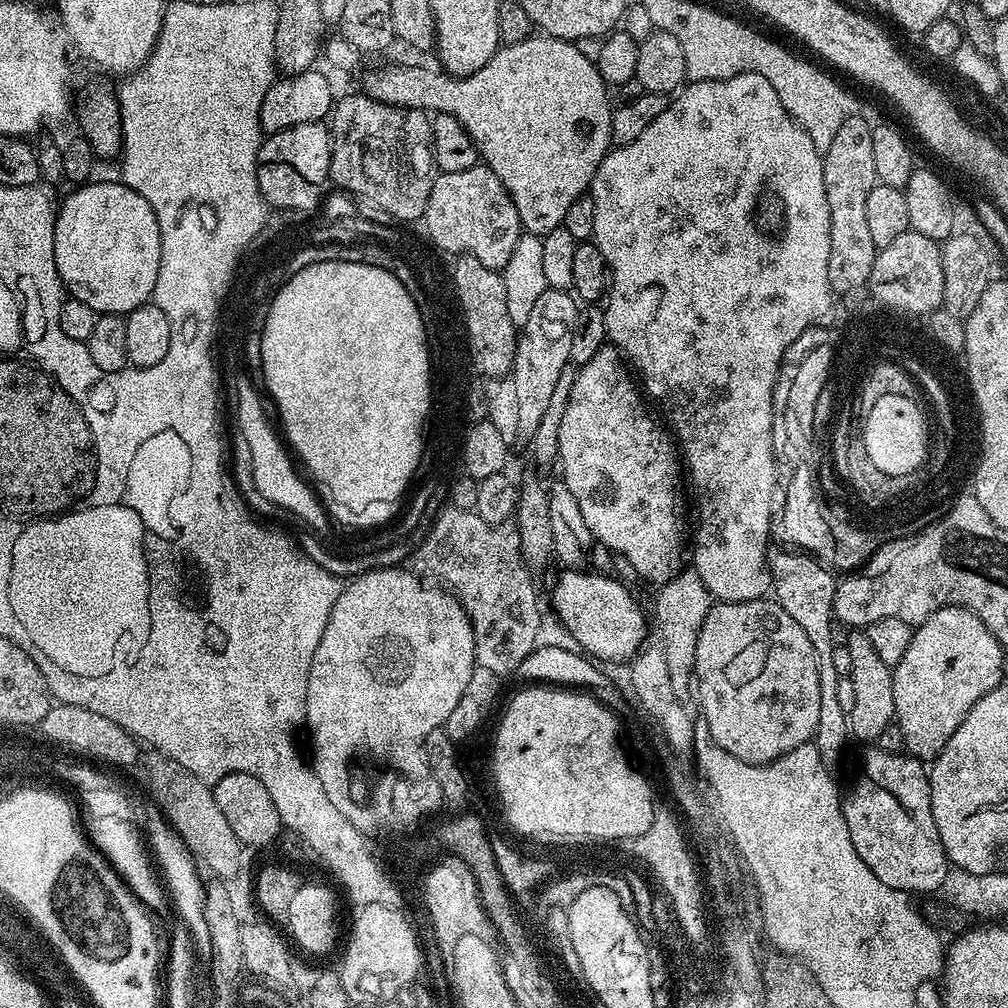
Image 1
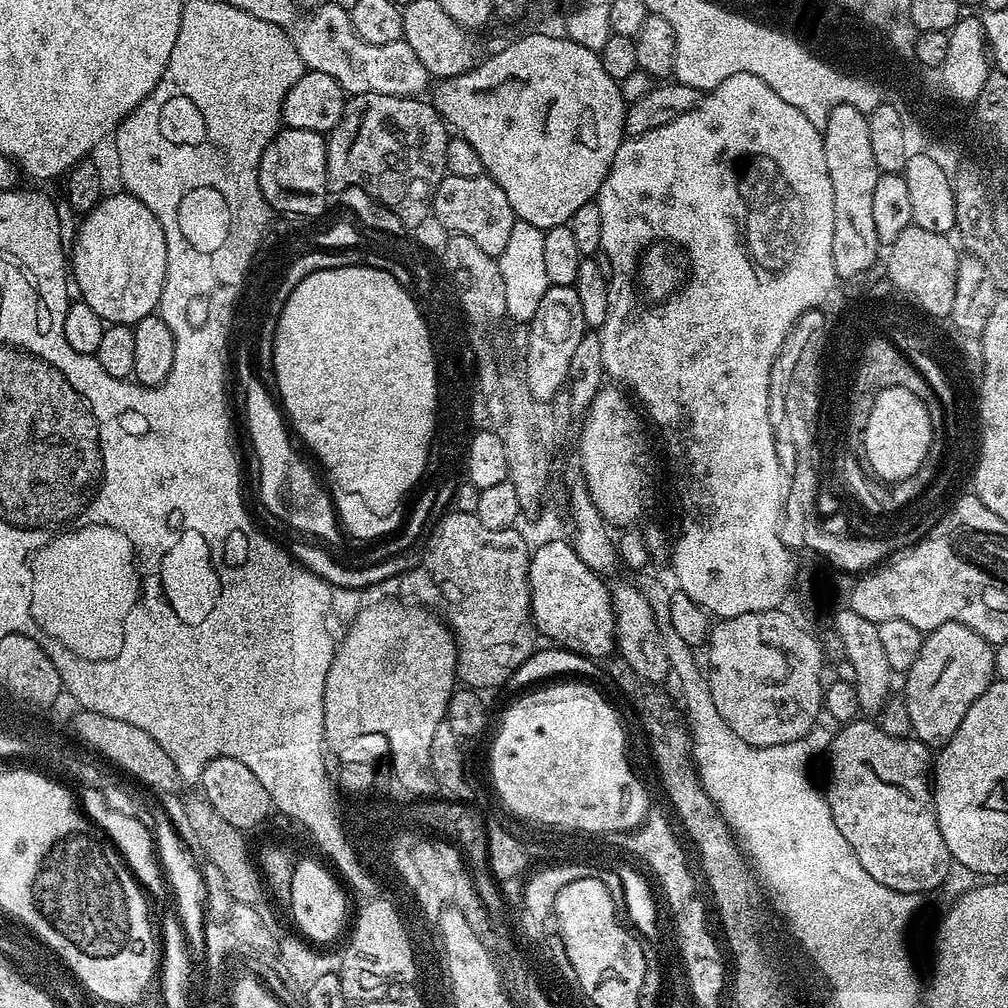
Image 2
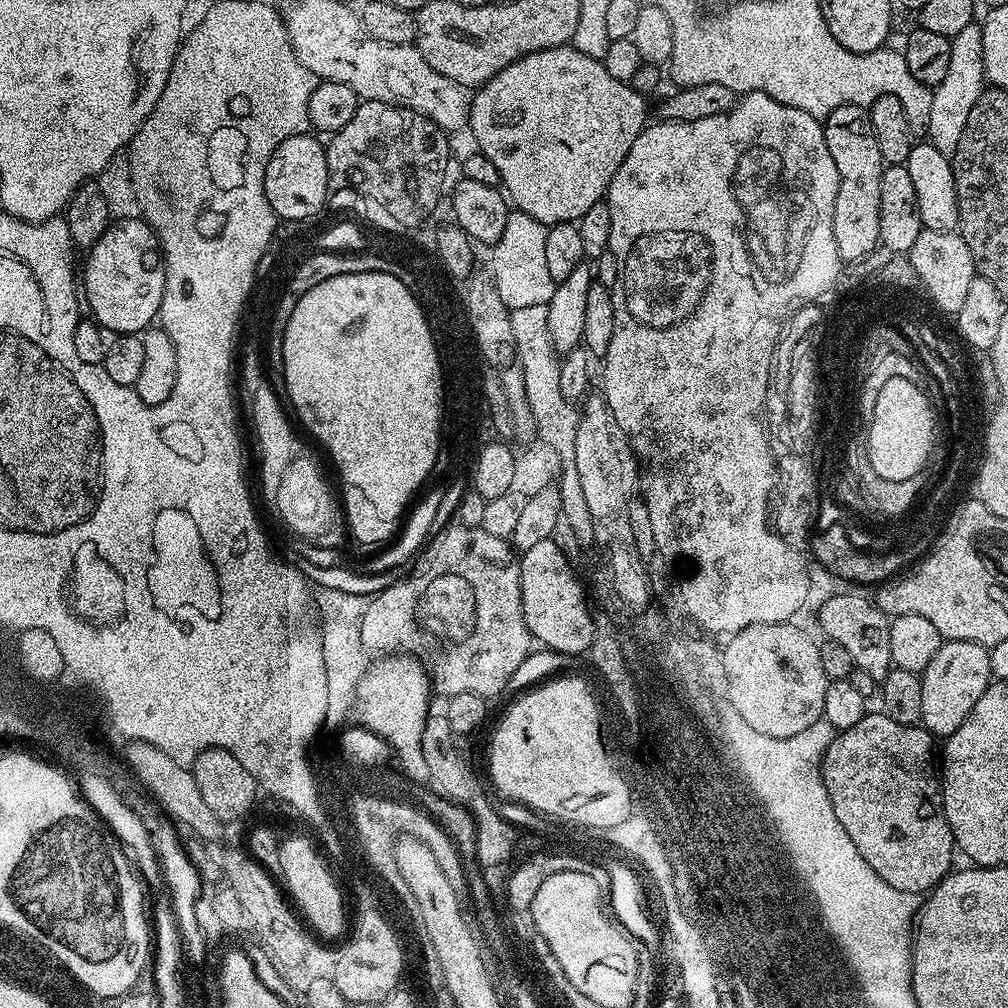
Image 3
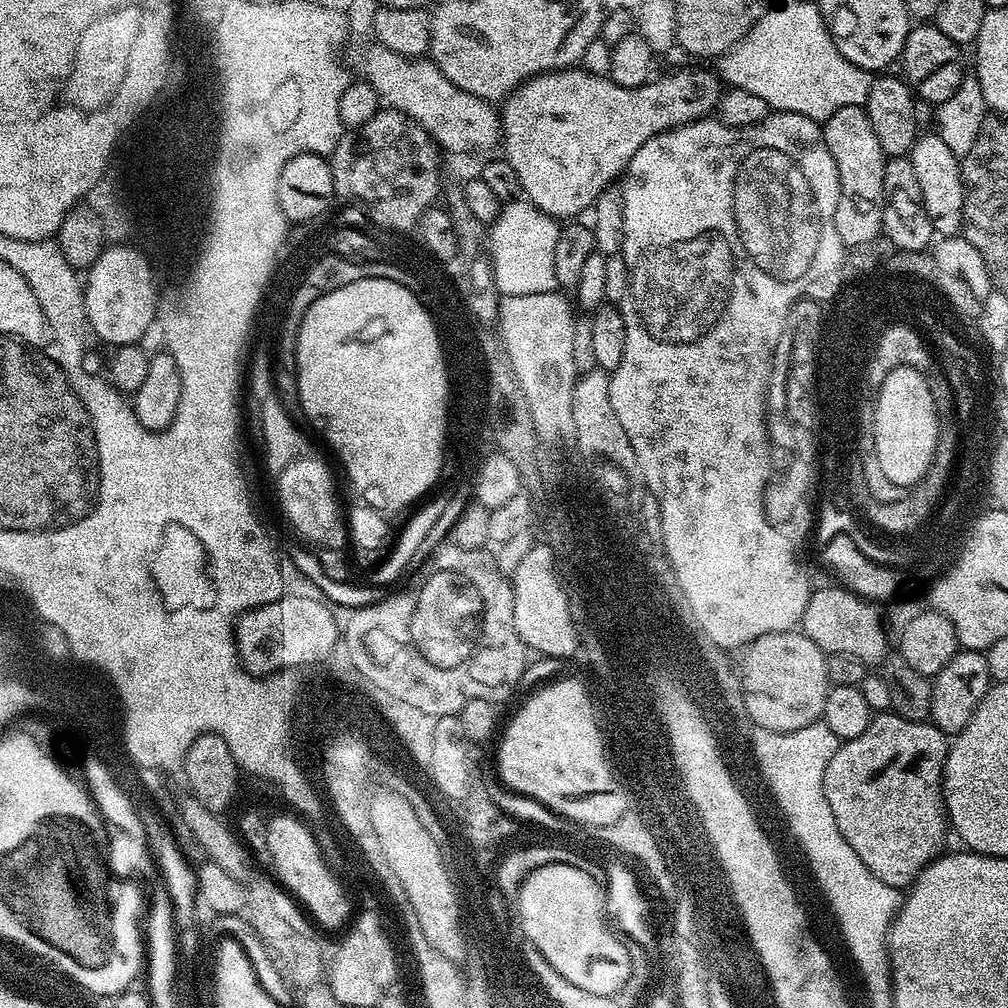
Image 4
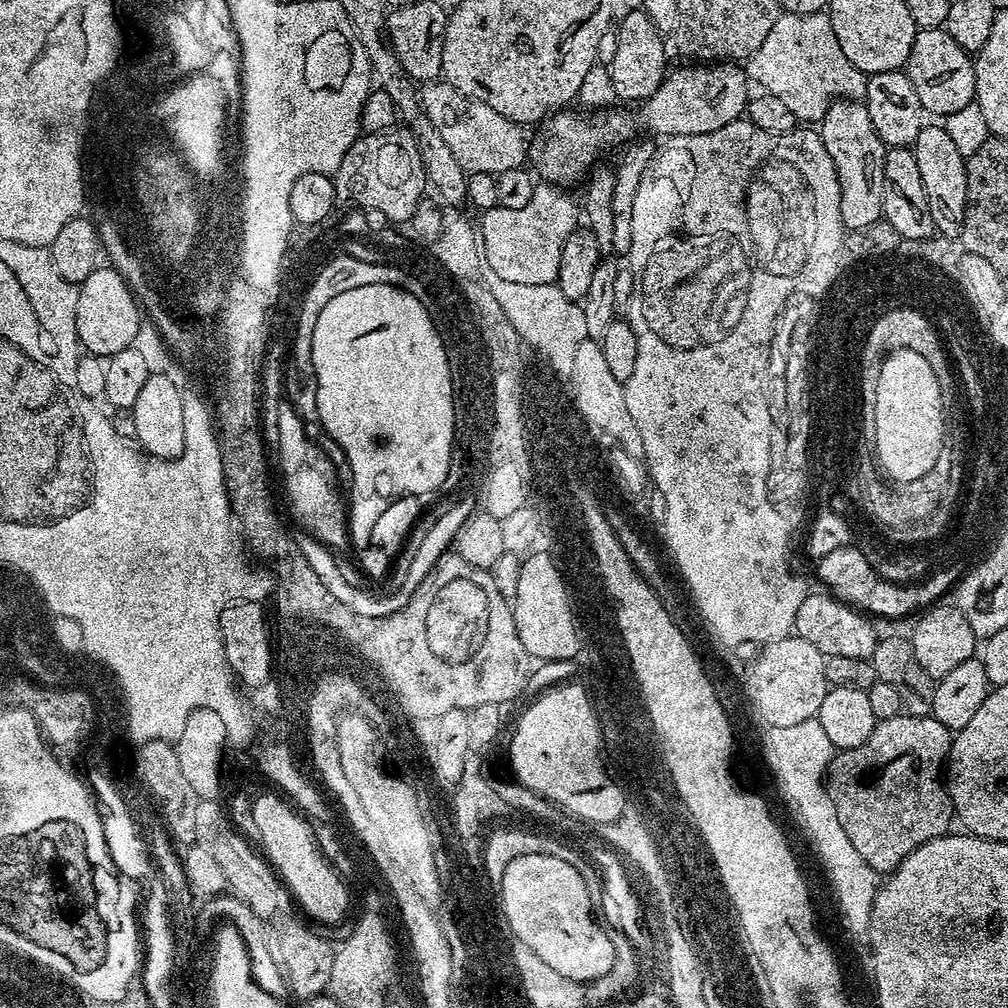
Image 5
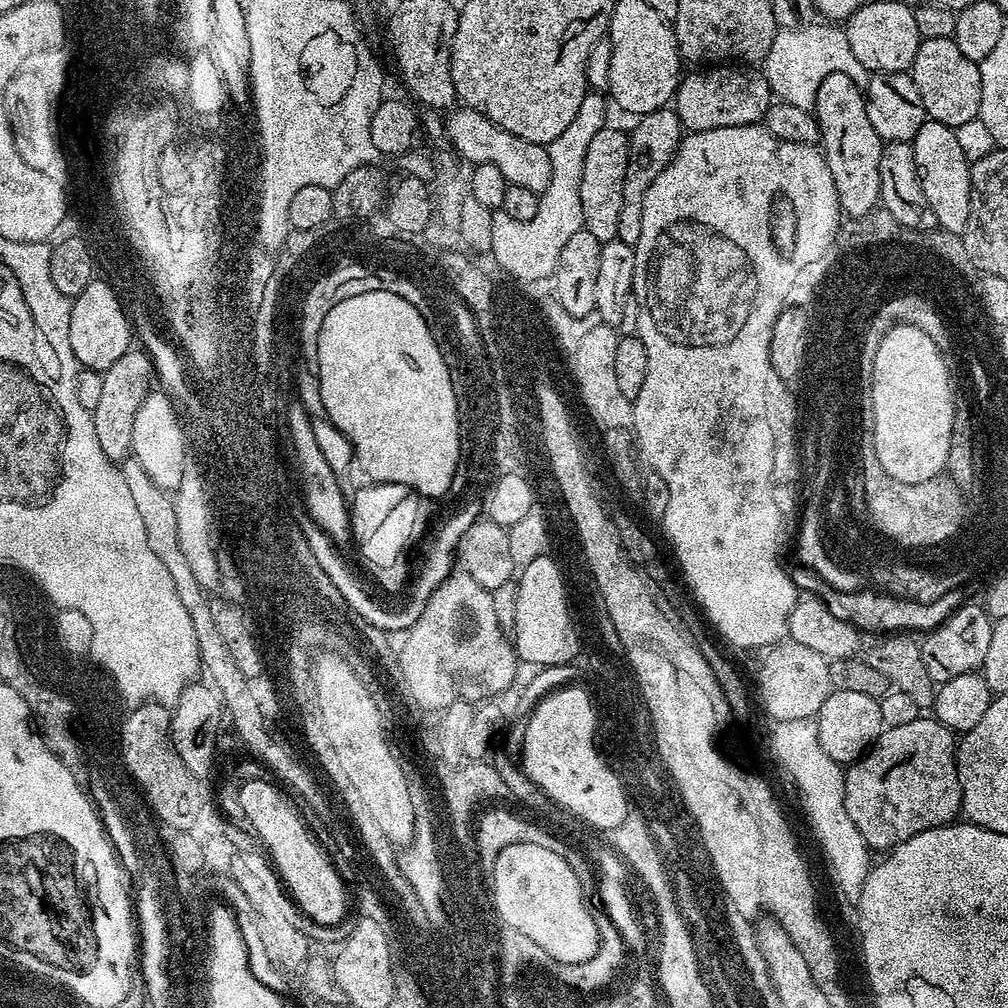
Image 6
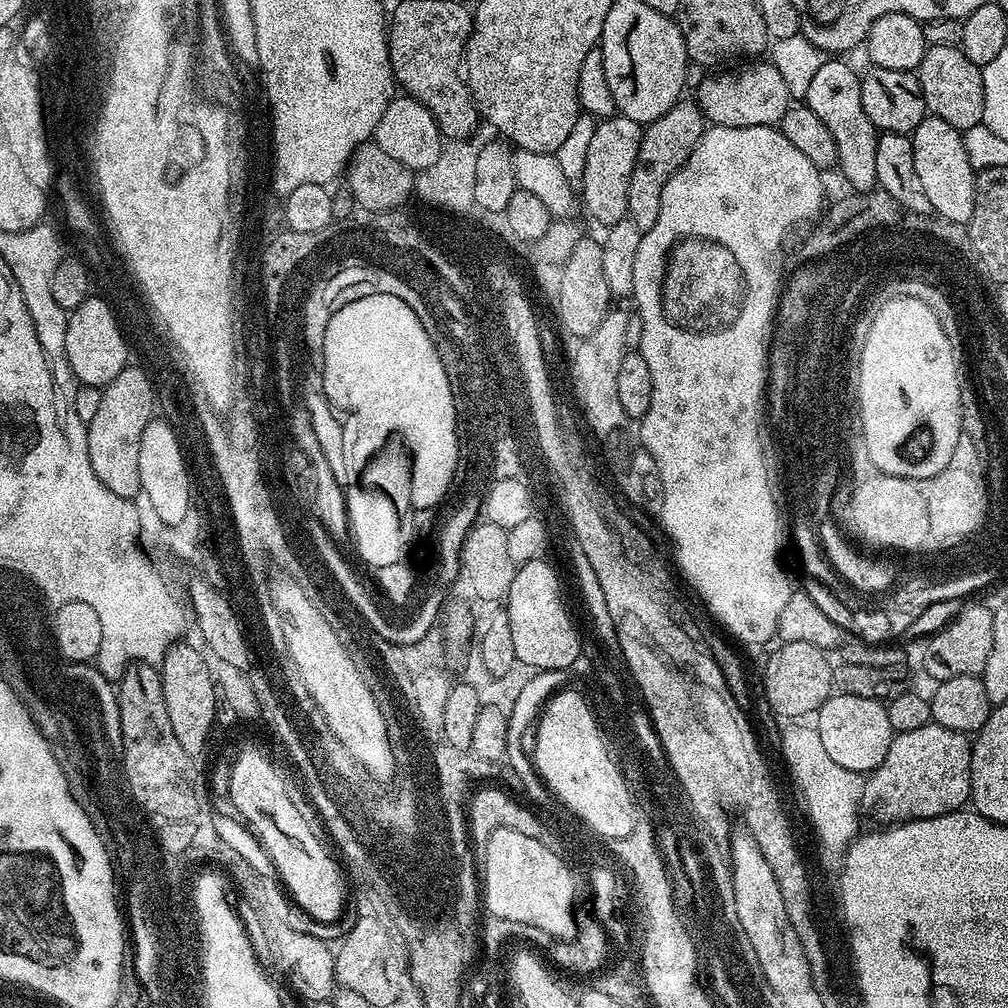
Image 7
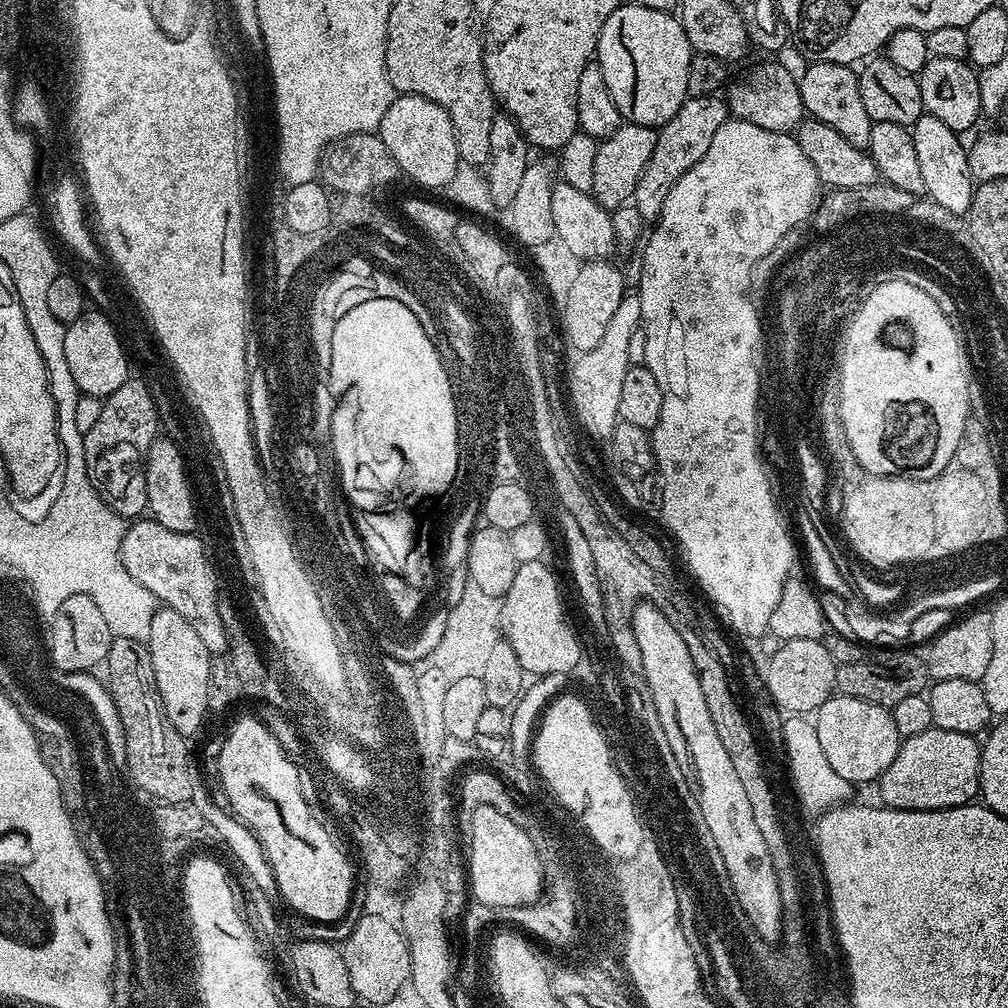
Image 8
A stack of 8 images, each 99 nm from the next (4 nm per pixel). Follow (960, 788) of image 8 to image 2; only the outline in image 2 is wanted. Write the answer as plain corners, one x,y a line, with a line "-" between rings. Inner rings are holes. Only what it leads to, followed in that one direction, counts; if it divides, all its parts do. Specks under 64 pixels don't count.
857,718
851,720
849,724
837,727
832,737
832,743
828,745
826,759
828,759
828,788
826,787
826,799
830,806
830,814
834,818
834,826
850,842
850,850
854,850
854,858
862,862
862,870
870,874
870,878
882,882
882,886
890,886
890,890
899,892
918,892
927,894
936,887
943,885
948,880
948,872
952,870
952,855
946,850
946,842
942,842
942,830
938,830
938,818
936,817
936,807
932,801
932,781
930,779
930,765
934,756
927,744
923,744
911,735
904,737
890,737
882,730
879,723
872,724
868,718

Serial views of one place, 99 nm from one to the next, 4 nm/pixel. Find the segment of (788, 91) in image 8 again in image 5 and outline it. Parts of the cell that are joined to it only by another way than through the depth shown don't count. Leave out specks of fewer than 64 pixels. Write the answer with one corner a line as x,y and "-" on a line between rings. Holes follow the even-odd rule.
719,62
711,66
686,66
667,73
649,100
639,105
640,120
653,137
710,134
745,115
750,99
750,77
736,62

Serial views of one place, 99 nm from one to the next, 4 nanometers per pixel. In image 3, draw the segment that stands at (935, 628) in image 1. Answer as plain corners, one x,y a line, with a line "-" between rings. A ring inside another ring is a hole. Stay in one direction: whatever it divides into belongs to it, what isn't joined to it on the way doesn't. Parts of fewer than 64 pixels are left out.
950,640
941,643
938,654
930,658
930,666
919,673
921,682
921,718
919,723
936,738
947,738
966,722
970,710
993,683
989,649
982,644

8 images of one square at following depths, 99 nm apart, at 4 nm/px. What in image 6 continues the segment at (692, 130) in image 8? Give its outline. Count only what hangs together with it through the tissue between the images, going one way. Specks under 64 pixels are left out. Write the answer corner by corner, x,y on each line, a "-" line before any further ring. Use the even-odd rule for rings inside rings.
665,106
653,112
648,112
645,116
639,117
635,123
636,125
630,128
628,132
626,186
622,186
622,215
618,217
618,234
616,235
617,240
633,246
638,242
638,238
642,238
642,204
646,202
646,190
650,190
650,182
654,182
654,178
658,178
658,174
662,174
662,170
666,170
666,166
680,149
681,139
686,132
684,125
680,123
675,107
672,106

